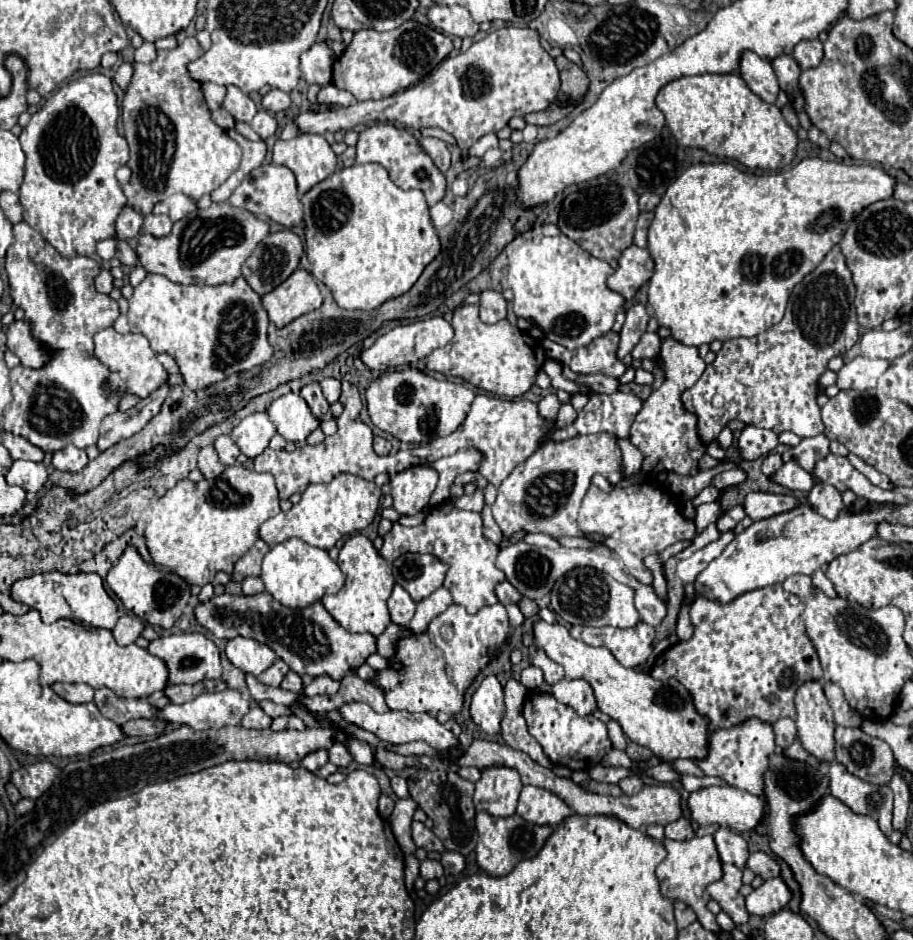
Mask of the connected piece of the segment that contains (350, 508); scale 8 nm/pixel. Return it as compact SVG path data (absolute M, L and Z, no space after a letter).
M341 473L331 483L309 485L297 505L293 505L285 513L281 511L279 515L267 519L259 527L259 539L263 539L269 547L273 547L291 537L299 537L309 545L331 549L339 539L365 529L373 521L379 507L379 499L381 499L381 487L377 487L373 481Z

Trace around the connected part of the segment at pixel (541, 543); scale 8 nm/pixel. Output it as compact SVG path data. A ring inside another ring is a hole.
M527 533L525 543L529 545L537 545L537 547L547 547L547 549L557 549L561 547L561 543L557 539L553 539L551 535L545 535L545 533Z

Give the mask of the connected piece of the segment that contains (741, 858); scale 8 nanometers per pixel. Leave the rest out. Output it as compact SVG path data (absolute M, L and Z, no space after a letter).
M719 827L713 837L715 837L715 845L717 845L717 853L719 853L721 861L733 863L739 869L745 869L745 863L749 857L747 841L739 833L735 833L727 827Z

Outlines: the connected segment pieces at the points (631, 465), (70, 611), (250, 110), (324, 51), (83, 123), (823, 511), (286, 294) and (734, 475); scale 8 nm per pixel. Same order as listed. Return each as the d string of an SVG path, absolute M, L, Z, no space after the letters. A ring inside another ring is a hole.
M617 437L617 445L619 445L621 453L623 453L625 471L629 471L629 475L631 475L631 473L635 473L635 471L639 471L641 461L643 461L641 451L637 451L637 447L633 447L633 445L629 443L629 439L619 439L619 437Z
M49 571L49 573L31 575L13 583L11 597L19 603L29 605L31 609L37 609L41 613L43 623L53 623L57 619L73 619L73 621L79 621L81 625L113 629L119 619L117 605L107 595L103 587L103 579L97 573L69 575L61 571Z
M227 87L227 97L223 101L223 107L233 115L237 123L251 123L251 119L257 113L253 99L237 87Z
M315 43L309 51L301 55L301 73L303 79L311 85L325 87L331 83L331 69L333 69L335 55L327 43Z
M87 73L63 85L51 99L47 99L43 107L31 115L29 125L19 135L27 157L25 181L19 189L19 199L25 209L23 219L63 257L91 257L95 255L99 241L115 237L115 219L127 203L115 171L129 161L129 145L117 131L117 119L119 107L111 77L103 73Z
M819 483L815 485L809 495L807 495L807 503L825 519L837 519L837 515L843 509L843 501L841 501L841 493L833 487L833 485L825 485Z
M297 269L275 291L263 295L261 299L269 313L269 321L273 321L277 327L285 327L293 319L315 311L323 303L313 275L305 269Z
M729 469L729 471L723 471L719 473L715 479L713 479L713 485L719 489L719 491L727 491L729 487L735 487L739 483L743 483L747 479L747 473L743 469Z

